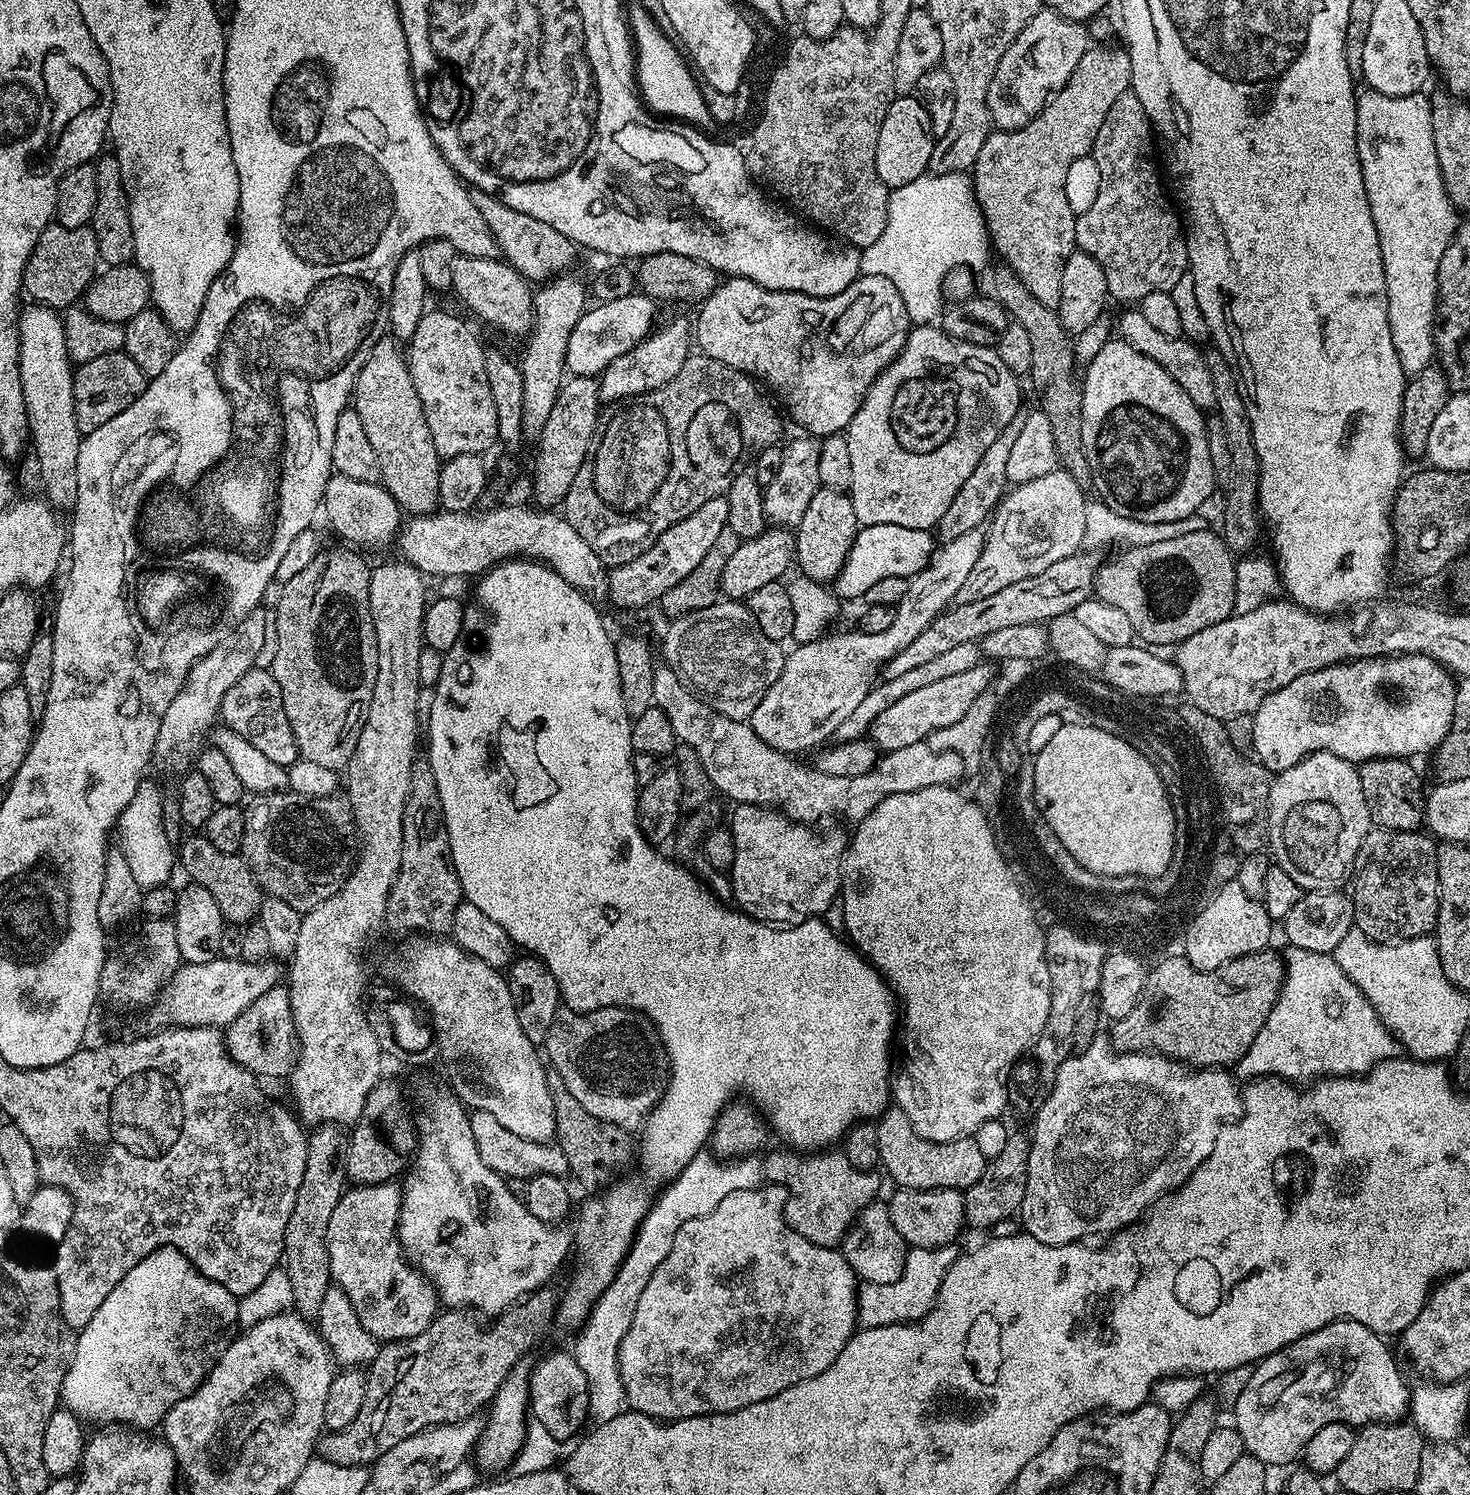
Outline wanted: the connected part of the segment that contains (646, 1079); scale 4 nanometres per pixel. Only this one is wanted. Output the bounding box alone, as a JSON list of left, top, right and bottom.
[547,1007,669,1130]

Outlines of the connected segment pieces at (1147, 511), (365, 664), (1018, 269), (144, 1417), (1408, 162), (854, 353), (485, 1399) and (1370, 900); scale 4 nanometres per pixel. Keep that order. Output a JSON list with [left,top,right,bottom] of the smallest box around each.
[[1082,338,1218,522],[271,546,378,770],[970,46,1132,309],[63,1248,239,1430],[1356,90,1442,377],[694,274,910,438],[315,1286,558,1466],[1348,826,1440,944]]

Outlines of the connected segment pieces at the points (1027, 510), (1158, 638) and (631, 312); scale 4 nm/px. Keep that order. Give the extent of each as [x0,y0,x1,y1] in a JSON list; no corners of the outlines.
[[955,466,1088,603],[1095,527,1235,646],[566,294,657,370]]

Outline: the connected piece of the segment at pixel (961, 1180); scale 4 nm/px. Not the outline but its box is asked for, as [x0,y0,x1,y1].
[875,1106,984,1190]

